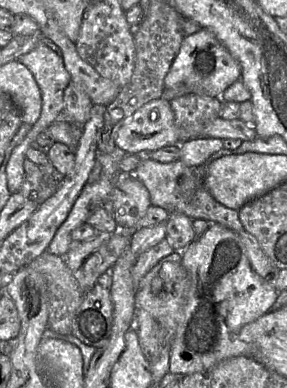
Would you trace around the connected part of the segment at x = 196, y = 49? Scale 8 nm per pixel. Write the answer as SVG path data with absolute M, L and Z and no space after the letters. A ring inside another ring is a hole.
M202 28L183 39L180 50L164 78L164 88L185 85L192 88L193 92L204 93L194 95L220 97L223 91L240 77L239 63L209 29Z

